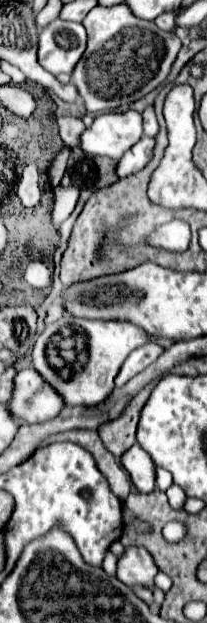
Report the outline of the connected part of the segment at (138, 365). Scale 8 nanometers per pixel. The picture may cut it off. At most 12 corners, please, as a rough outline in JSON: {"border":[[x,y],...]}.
{"border":[[143,345],[123,363],[115,385],[121,387],[149,367],[163,347]]}

